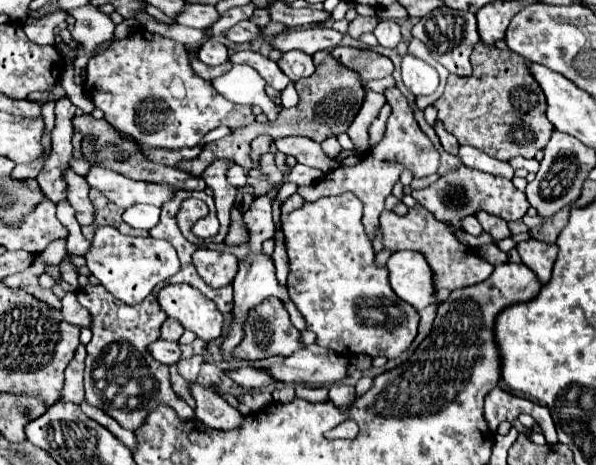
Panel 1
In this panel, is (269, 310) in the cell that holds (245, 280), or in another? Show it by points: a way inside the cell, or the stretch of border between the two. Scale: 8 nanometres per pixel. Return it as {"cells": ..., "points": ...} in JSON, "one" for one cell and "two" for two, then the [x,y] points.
{"cells":"two","points":[[234,352],[244,338],[244,325],[250,311],[258,307],[259,304],[262,304],[268,297],[277,297],[280,301],[284,302]]}

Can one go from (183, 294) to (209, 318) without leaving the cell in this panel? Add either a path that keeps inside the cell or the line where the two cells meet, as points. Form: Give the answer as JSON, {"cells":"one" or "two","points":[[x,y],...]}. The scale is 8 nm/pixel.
{"cells":"one","points":[[194,308]]}

